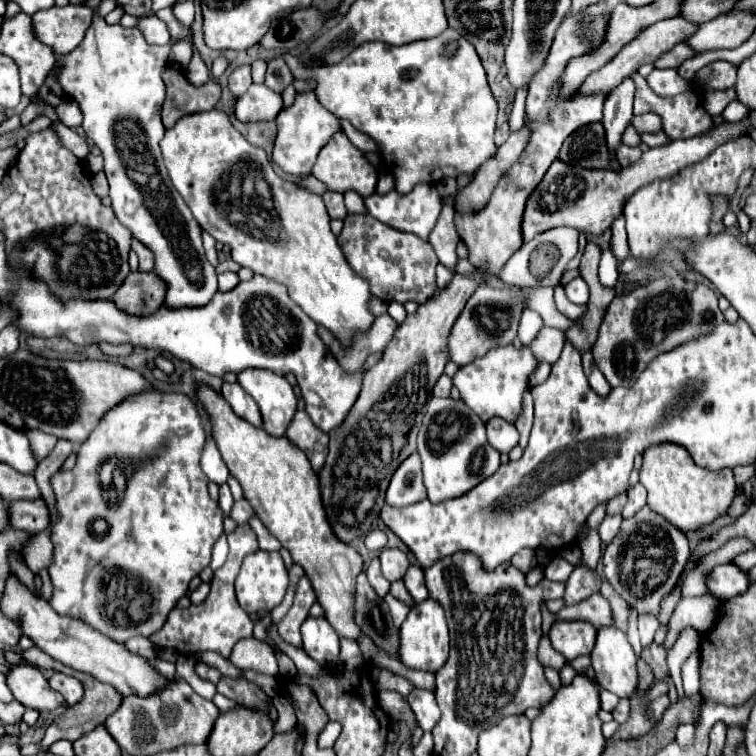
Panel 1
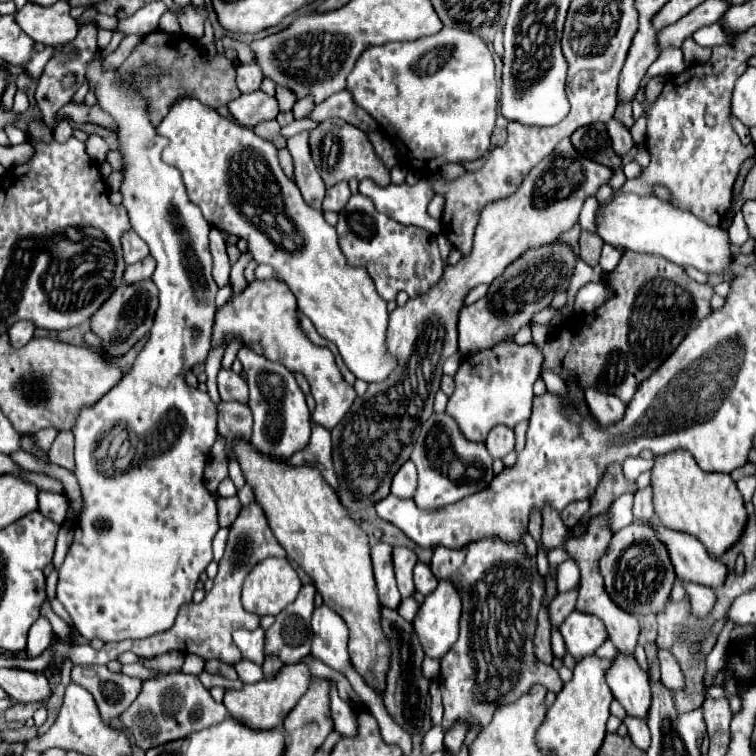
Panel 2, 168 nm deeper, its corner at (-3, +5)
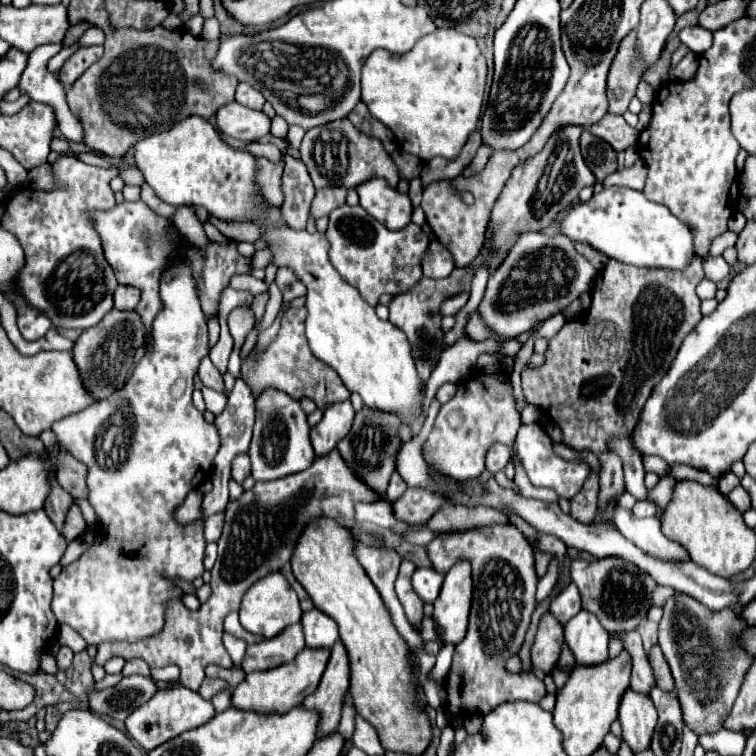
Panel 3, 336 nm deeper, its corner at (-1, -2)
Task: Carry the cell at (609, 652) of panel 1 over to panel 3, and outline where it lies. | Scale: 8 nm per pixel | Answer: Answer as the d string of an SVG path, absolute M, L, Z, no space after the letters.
M633 689L625 691L619 707L619 721L623 727L623 741L633 753L649 749L657 725L657 709L649 697L639 695Z

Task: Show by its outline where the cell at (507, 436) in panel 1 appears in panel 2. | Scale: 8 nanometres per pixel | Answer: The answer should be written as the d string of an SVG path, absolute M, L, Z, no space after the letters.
M501 424L493 428L493 432L489 432L485 446L493 458L505 458L515 448L515 432Z

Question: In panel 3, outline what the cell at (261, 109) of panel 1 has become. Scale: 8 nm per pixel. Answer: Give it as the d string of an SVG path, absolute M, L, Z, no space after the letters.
M237 101L217 111L217 127L223 135L239 141L257 141L269 133L271 119L263 111L253 111Z

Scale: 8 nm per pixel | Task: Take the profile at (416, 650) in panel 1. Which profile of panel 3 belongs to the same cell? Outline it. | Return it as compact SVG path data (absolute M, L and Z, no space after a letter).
M465 559L455 563L445 575L445 583L437 597L433 619L443 643L459 643L467 633L467 619L471 611L471 563Z

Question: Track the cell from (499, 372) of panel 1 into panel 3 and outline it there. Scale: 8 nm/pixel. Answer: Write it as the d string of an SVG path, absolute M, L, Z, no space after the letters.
M475 373L469 381L461 383L457 395L441 405L435 425L423 443L423 459L441 475L457 481L477 479L485 469L485 453L493 443L513 445L519 431L521 417L515 409L511 383L499 383L495 377Z

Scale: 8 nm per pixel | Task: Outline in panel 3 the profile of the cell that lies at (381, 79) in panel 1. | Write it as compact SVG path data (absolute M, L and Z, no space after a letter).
M437 29L435 33L419 39L409 53L393 55L385 49L373 51L363 65L361 101L367 103L375 119L379 119L385 127L393 131L403 151L417 155L423 161L431 161L437 155L445 159L455 159L463 149L469 133L475 131L479 125L485 95L485 77L487 63L483 53L479 51L477 41L459 31Z

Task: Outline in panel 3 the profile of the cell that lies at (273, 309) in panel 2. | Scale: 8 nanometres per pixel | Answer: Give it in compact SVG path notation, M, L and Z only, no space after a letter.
M351 401L329 405L323 413L321 423L311 429L311 444L315 449L315 455L327 455L331 453L339 439L351 431L351 423L355 419L355 411L351 407Z

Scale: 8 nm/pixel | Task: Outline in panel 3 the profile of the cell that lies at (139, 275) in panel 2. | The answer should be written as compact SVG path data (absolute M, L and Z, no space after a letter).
M119 285L115 289L115 295L113 295L115 309L119 309L119 311L131 311L131 309L135 309L135 305L139 303L139 295L141 295L139 289L129 287L129 285Z

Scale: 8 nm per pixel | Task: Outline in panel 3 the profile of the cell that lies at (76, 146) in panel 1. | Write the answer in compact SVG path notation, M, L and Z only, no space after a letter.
M125 167L125 169L121 171L121 177L123 177L123 181L125 181L127 185L137 185L137 187L141 187L141 185L145 183L143 173L141 173L139 169L133 169L133 167Z

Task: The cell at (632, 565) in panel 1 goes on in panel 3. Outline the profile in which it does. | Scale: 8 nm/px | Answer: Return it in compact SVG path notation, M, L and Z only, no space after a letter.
M611 557L599 559L597 563L575 559L569 565L569 573L571 573L571 581L577 585L581 593L583 609L595 613L601 625L611 635L633 631L651 609L651 593L657 587L657 583L649 575L639 571L639 567L635 567L633 563L627 563L623 559L611 559Z

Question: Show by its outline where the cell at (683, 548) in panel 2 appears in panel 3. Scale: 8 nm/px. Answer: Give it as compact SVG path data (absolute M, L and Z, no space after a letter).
M617 505L613 515L615 527L621 535L625 535L629 541L633 541L639 549L643 549L649 555L657 555L661 559L683 559L687 557L687 551L675 543L669 541L661 533L661 525L655 517L649 519L637 519L631 511Z

